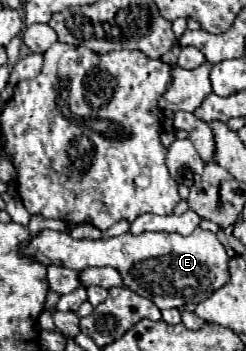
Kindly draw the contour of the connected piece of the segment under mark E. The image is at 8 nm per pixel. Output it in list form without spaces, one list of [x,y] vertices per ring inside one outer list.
[[[201,228],[189,236],[167,232],[143,232],[135,236],[127,232],[109,240],[73,240],[69,232],[41,230],[27,244],[21,244],[21,254],[45,266],[59,266],[61,260],[65,268],[73,270],[85,270],[87,266],[113,266],[121,272],[127,288],[153,300],[161,310],[199,304],[229,280],[229,256],[223,244],[213,232]]]

